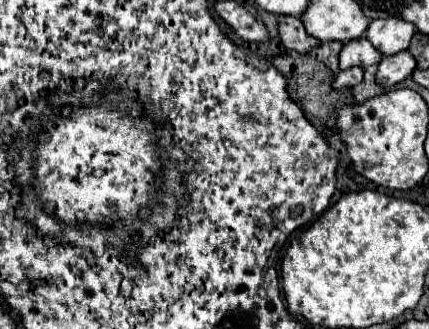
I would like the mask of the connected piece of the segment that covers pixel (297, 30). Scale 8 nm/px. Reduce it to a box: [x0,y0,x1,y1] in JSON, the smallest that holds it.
[280,16,320,54]

